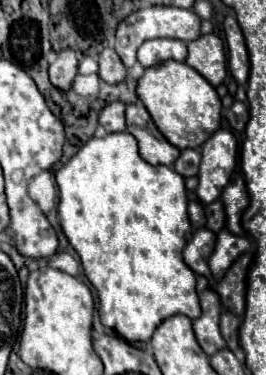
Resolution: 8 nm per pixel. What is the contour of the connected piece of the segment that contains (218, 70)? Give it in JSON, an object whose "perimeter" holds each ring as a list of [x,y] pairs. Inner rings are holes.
{"perimeter":[[[204,34],[188,42],[186,64],[198,70],[212,86],[220,86],[226,78],[224,42],[216,34]]]}

